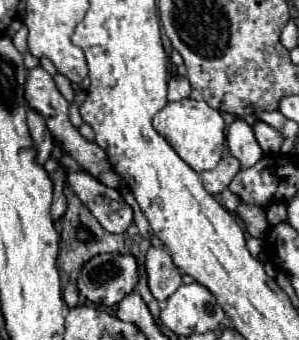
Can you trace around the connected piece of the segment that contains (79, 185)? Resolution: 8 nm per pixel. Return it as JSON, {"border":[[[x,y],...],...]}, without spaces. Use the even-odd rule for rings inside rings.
{"border":[[[84,170],[68,172],[66,180],[70,188],[76,192],[76,196],[90,208],[90,212],[108,232],[126,232],[126,228],[134,222],[132,208],[126,204],[118,190],[104,186]]]}

